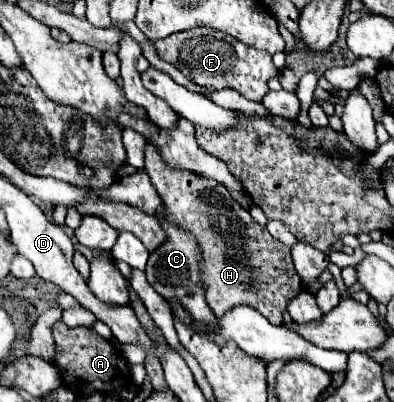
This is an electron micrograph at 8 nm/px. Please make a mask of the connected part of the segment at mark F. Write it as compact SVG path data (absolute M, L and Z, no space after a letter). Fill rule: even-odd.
M193 27L181 33L173 33L161 41L155 41L155 47L165 61L175 65L193 83L207 87L209 91L231 87L253 101L261 101L261 95L269 91L267 81L279 73L267 51L253 49L233 39L231 35L211 27Z

